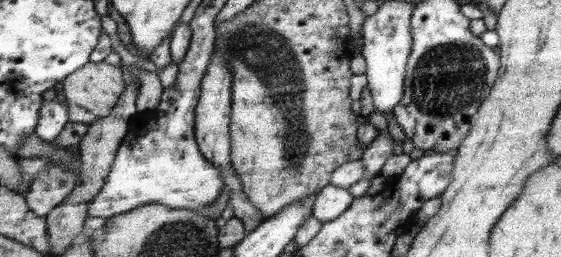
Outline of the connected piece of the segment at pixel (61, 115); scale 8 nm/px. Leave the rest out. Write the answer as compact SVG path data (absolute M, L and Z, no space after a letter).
M44 96L40 105L39 122L35 128L35 133L42 140L54 140L62 129L68 124L68 110L66 105L58 101L54 96Z

